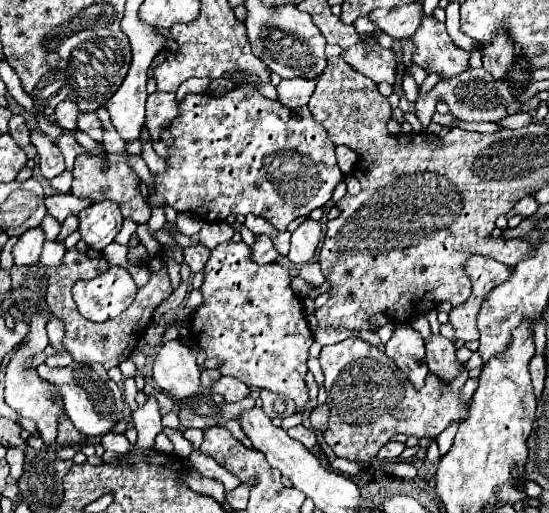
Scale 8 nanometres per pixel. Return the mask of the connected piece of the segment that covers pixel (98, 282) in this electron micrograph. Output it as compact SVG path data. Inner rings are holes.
M113 266L105 274L77 282L73 286L73 300L83 318L105 322L119 316L135 298L137 286L125 268Z

